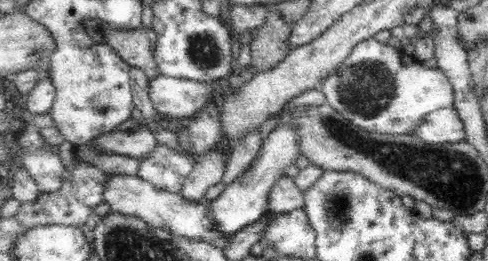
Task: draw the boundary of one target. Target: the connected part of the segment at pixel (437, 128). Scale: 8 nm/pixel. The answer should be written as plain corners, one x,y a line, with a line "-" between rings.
450,107
432,111
411,134
430,144
444,144
465,140
467,130
456,108

